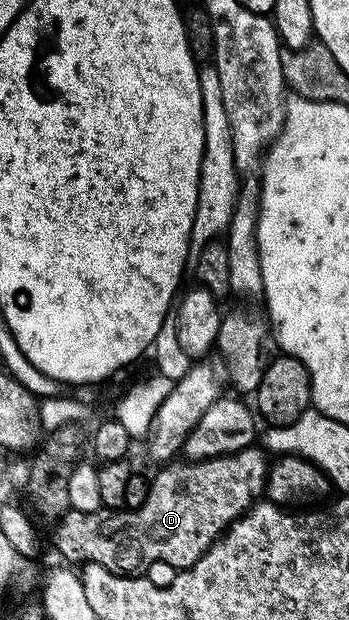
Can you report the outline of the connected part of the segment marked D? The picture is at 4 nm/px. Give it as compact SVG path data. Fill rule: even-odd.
M250 447L221 457L192 460L190 463L186 460L176 460L174 463L164 464L160 468L163 470L155 478L150 478L143 513L135 509L96 513L68 509L54 522L56 551L67 561L92 561L109 572L120 575L142 574L151 564L158 561L169 563L178 571L188 569L193 563L197 563L197 559L201 559L201 555L207 553L211 544L218 541L238 517L243 516L264 496L269 460L267 461L268 454L262 448L257 448L259 447Z

